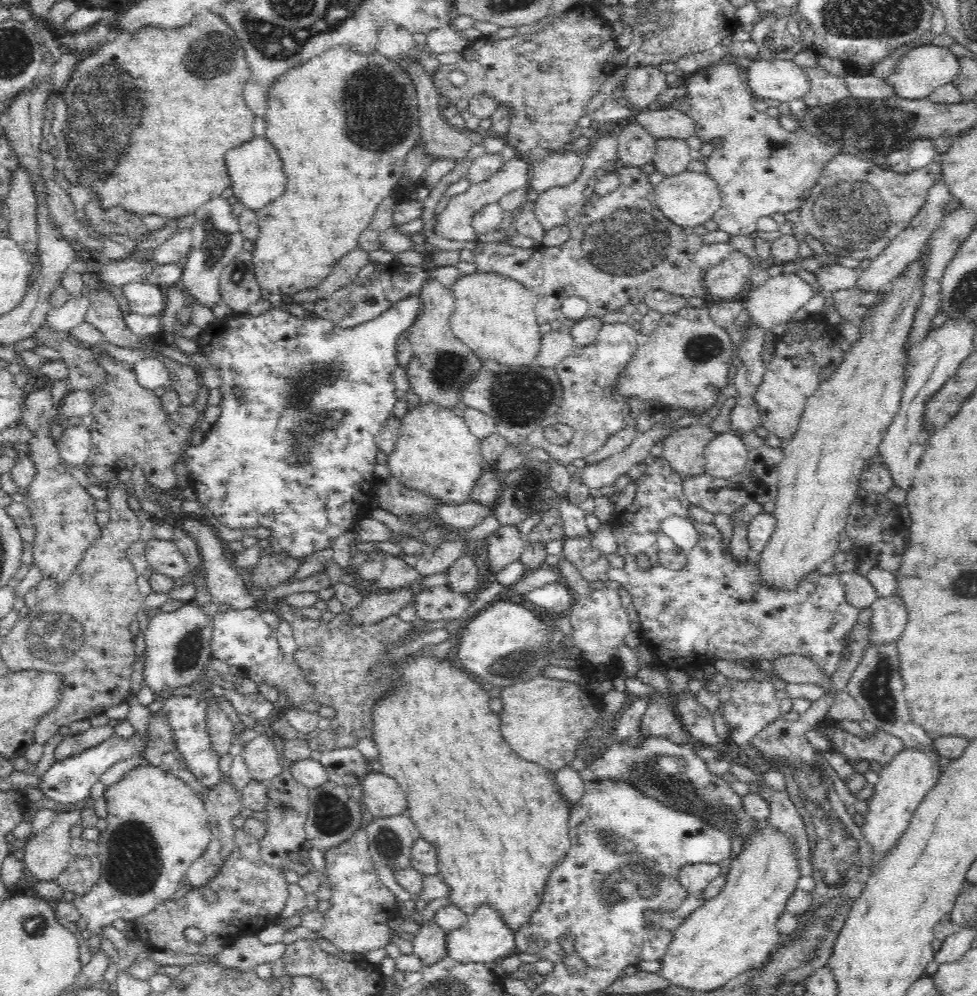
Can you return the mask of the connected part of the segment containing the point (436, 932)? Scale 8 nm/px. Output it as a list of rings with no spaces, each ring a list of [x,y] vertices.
[[[433,920],[420,926],[412,942],[413,952],[423,967],[436,966],[446,958],[446,936],[447,931],[442,930]]]

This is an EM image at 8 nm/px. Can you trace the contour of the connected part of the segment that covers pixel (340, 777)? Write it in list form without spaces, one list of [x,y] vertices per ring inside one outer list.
[[[357,748],[324,752],[320,762],[325,767],[329,780],[339,785],[361,783],[368,773],[368,760]]]

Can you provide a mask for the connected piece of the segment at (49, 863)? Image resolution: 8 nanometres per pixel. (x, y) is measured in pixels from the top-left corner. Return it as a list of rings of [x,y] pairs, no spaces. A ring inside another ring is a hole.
[[[62,811],[48,828],[28,840],[22,860],[32,878],[55,881],[66,870],[71,859],[71,829],[80,822],[80,811]]]

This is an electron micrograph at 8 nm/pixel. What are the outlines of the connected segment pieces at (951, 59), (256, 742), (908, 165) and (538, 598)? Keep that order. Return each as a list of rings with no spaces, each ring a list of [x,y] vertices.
[[[920,45],[904,54],[896,66],[894,74],[886,76],[884,79],[897,97],[905,99],[926,99],[938,87],[952,83],[960,72],[958,57],[950,51],[949,47],[936,45]]]
[[[260,734],[254,740],[243,744],[241,756],[248,769],[250,769],[251,778],[257,781],[266,781],[278,776],[283,772],[286,765],[279,756],[274,742]]]
[[[920,139],[909,144],[904,150],[889,154],[886,164],[890,170],[902,174],[912,173],[913,170],[924,169],[934,162],[934,144],[928,139]]]
[[[561,579],[537,587],[523,595],[523,604],[528,608],[542,610],[546,614],[565,614],[573,602],[572,591]]]

